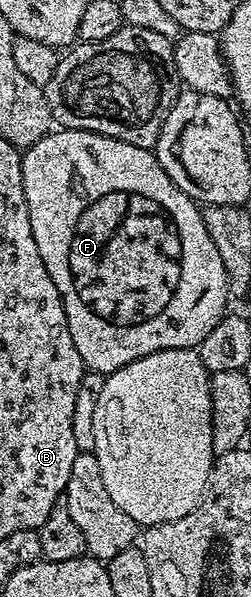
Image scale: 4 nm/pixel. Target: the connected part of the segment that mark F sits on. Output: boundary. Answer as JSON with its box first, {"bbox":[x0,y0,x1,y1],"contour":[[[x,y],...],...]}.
{"bbox":[21,128,229,375],"contour":[[[60,128],[48,133],[36,145],[26,150],[21,160],[23,190],[29,207],[33,239],[37,239],[37,251],[41,251],[41,259],[61,295],[69,335],[88,370],[110,375],[129,363],[154,353],[170,349],[195,349],[203,342],[205,335],[209,335],[209,331],[217,327],[217,323],[225,316],[226,309],[223,308],[227,301],[229,302],[227,272],[225,267],[221,267],[221,255],[217,255],[217,247],[213,247],[213,239],[209,239],[209,231],[205,231],[200,206],[192,201],[189,195],[182,193],[173,183],[173,179],[169,179],[152,150],[133,147],[124,141],[103,137],[100,133],[90,133],[84,129]]]}

